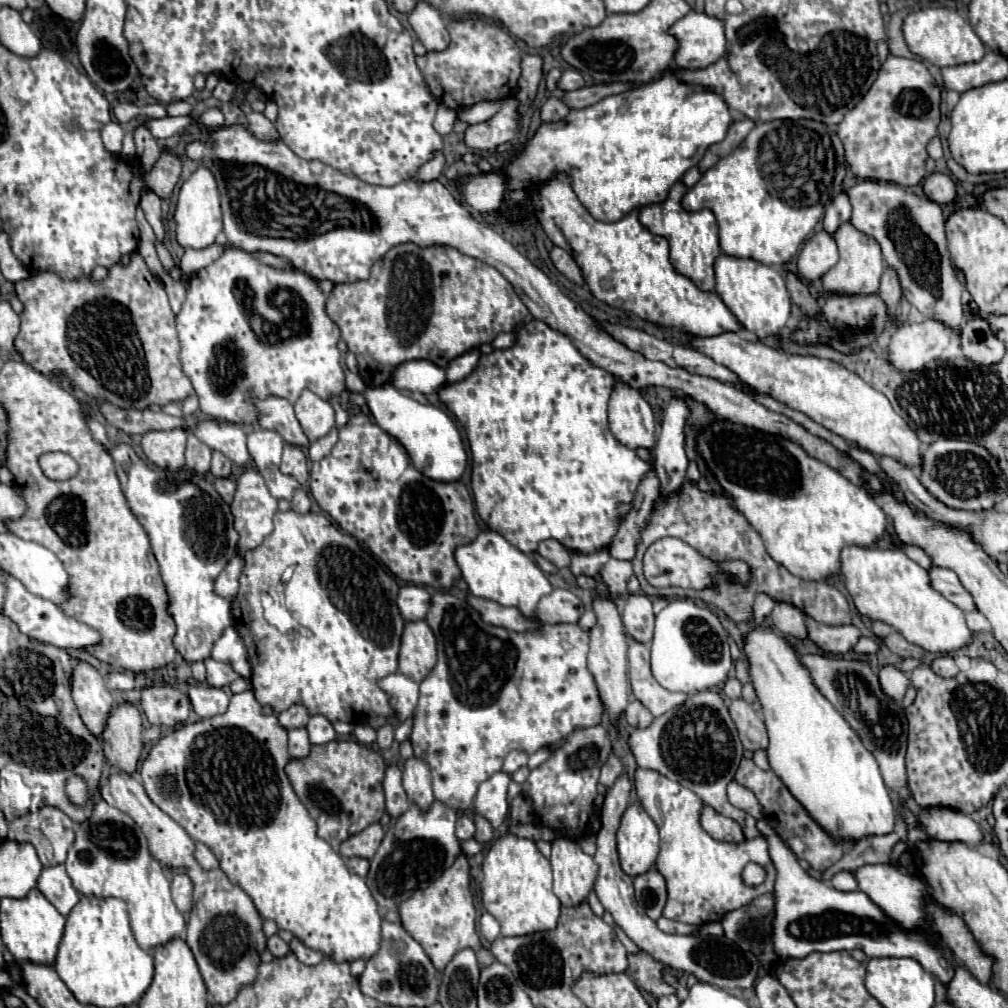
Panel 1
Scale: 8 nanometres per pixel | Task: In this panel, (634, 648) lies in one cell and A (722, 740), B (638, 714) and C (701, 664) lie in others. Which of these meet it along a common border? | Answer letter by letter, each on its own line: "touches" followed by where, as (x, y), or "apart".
A: touches (673, 707)
B: touches (644, 706)
C: touches (655, 677)

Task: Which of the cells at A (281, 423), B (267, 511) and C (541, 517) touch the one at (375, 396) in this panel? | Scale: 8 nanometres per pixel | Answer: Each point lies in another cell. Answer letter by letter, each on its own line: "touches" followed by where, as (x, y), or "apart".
A: apart
B: apart
C: touches (448, 412)

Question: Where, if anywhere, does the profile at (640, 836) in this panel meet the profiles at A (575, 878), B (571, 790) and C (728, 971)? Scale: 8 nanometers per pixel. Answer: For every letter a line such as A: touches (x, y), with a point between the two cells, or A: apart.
A: apart
B: apart
C: touches (616, 846)

